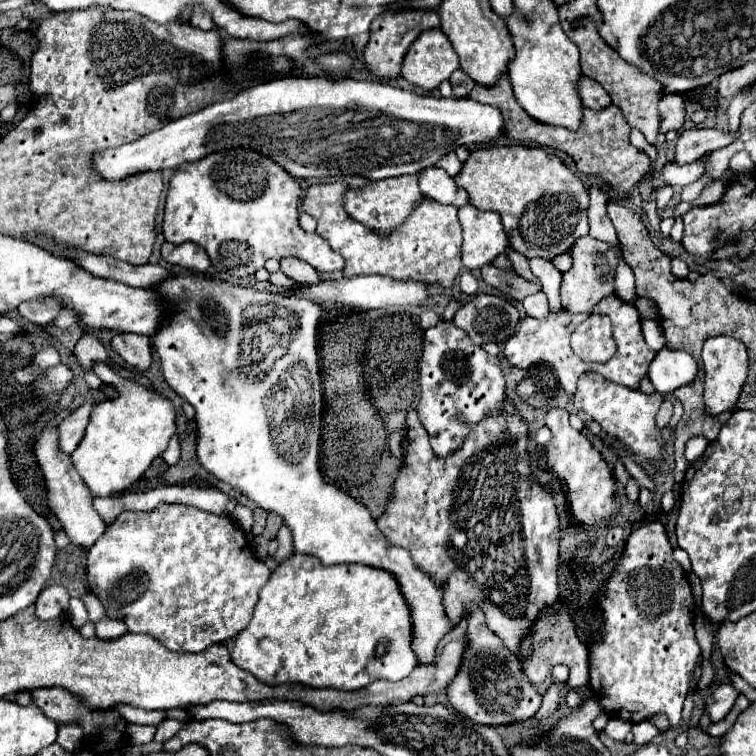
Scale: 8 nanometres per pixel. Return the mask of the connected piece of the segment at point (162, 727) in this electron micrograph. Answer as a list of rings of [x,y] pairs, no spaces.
[[[164,720],[164,722],[160,722],[158,724],[158,730],[156,730],[156,740],[158,742],[166,742],[166,740],[170,740],[178,730],[182,728],[182,722],[180,720]]]

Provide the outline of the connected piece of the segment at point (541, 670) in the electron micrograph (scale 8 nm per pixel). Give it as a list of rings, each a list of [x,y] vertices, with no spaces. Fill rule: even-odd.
[[[558,602],[550,612],[542,614],[540,620],[534,624],[530,638],[526,640],[526,644],[522,646],[526,648],[526,652],[530,652],[532,658],[524,658],[524,672],[528,674],[530,682],[540,686],[544,682],[544,678],[550,674],[552,666],[556,664],[566,664],[570,668],[570,688],[578,688],[584,686],[590,680],[590,668],[588,668],[588,648],[578,640],[576,632],[574,632],[574,622],[570,620],[568,612],[566,612],[566,604]]]

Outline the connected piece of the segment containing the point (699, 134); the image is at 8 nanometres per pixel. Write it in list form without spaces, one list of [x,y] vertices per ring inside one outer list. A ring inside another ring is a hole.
[[[692,128],[692,130],[686,130],[680,134],[680,138],[676,142],[674,160],[678,164],[694,162],[694,160],[702,158],[702,154],[724,148],[724,146],[732,144],[734,140],[738,140],[738,132],[716,130],[716,128]]]

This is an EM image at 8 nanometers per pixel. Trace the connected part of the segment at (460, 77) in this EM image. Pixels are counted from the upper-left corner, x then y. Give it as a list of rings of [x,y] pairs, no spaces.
[[[456,70],[450,76],[450,84],[454,88],[454,96],[468,96],[472,92],[472,88],[476,86],[476,82],[470,76],[466,76],[462,70]]]

